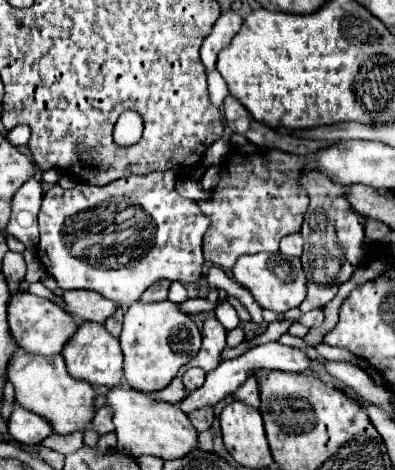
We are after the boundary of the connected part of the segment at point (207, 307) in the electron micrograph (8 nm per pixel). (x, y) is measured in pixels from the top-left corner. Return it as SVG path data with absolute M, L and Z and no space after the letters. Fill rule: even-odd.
M188 298L186 301L184 301L183 303L180 304L179 308L184 313L198 314L200 312L207 312L207 311L214 310L219 303L222 303L222 301L219 300L217 304L212 304L212 303L206 301L205 299Z

